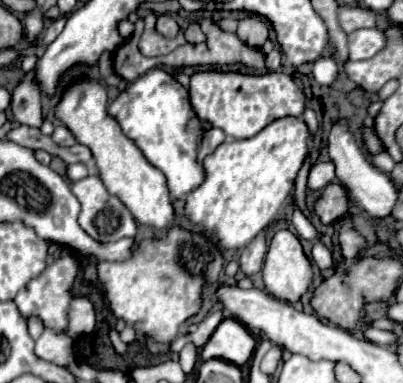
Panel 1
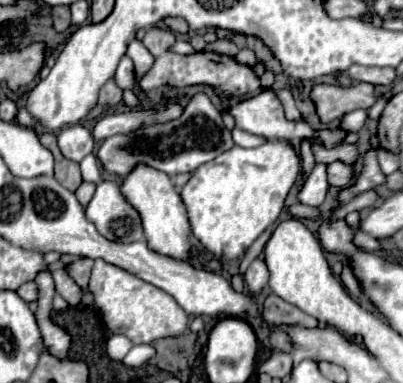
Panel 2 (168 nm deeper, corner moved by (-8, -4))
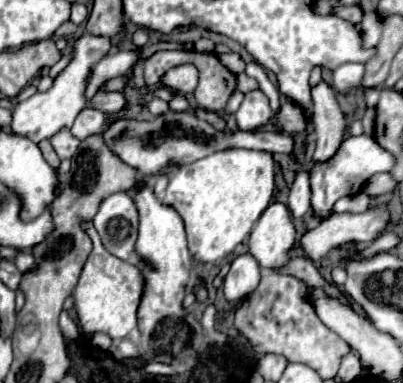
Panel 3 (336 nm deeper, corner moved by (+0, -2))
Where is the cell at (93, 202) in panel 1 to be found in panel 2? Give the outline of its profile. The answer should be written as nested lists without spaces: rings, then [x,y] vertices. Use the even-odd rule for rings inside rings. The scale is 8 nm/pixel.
[[[102,181],[86,209],[88,221],[92,221],[100,235],[110,241],[134,243],[144,239],[138,211],[120,193],[120,185],[114,181]]]

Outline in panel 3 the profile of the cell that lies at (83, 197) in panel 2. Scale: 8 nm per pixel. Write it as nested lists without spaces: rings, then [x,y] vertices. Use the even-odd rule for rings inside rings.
[[[82,221],[82,229],[88,233],[88,237],[94,243],[92,253],[88,255],[88,261],[82,269],[82,275],[76,285],[76,311],[78,311],[78,325],[84,333],[106,333],[112,337],[112,341],[126,339],[138,325],[138,307],[140,299],[144,295],[144,277],[138,267],[132,267],[132,263],[116,259],[112,253],[108,253],[92,223]]]

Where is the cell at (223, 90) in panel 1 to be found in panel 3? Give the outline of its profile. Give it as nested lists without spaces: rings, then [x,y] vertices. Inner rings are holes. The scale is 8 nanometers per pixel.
[[[260,89],[246,93],[234,117],[236,117],[238,129],[242,131],[254,131],[264,127],[268,123],[268,97]]]

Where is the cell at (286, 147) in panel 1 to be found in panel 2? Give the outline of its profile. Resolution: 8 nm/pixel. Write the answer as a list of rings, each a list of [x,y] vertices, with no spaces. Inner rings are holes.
[[[268,141],[254,149],[244,149],[234,145],[230,151],[224,151],[220,157],[200,165],[200,169],[192,173],[192,177],[180,191],[180,197],[188,209],[188,219],[194,237],[210,253],[222,257],[224,261],[234,261],[242,257],[244,251],[256,241],[256,237],[278,221],[280,211],[284,207],[284,199],[300,173],[302,173],[300,157],[296,149],[286,141]]]

